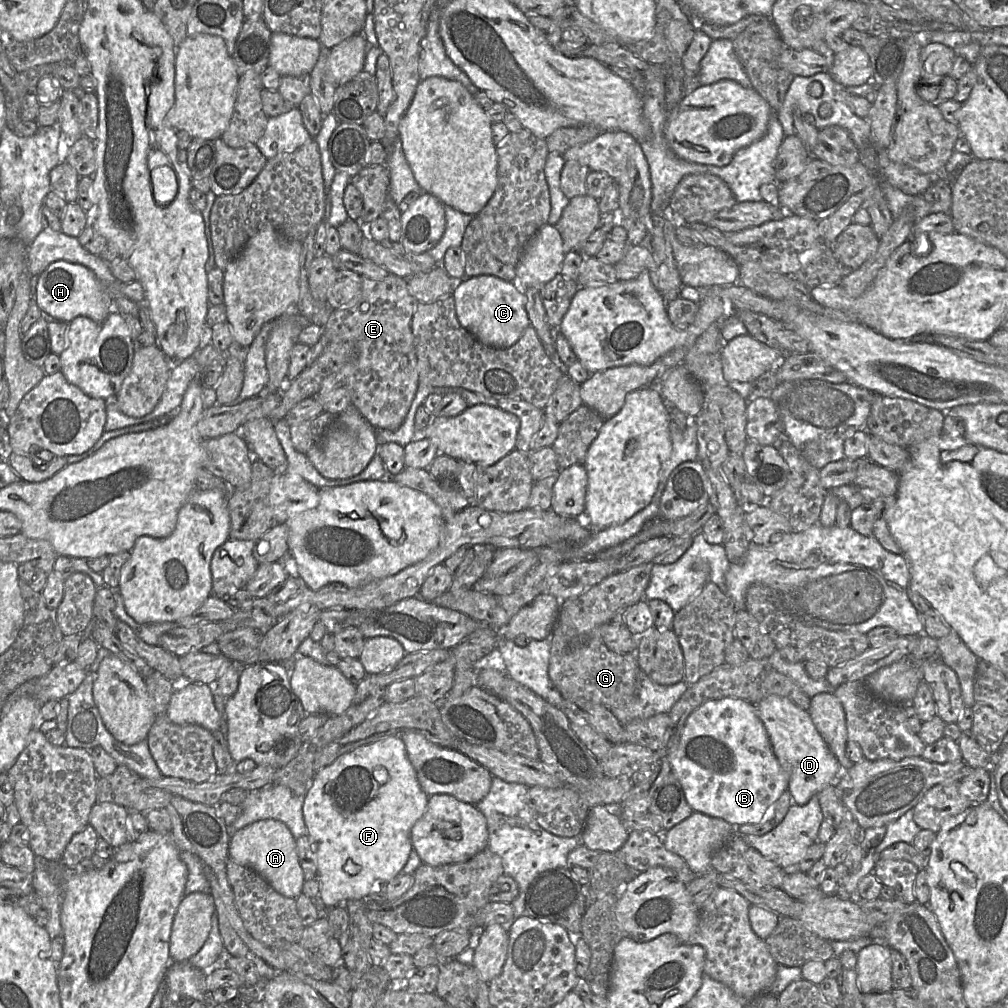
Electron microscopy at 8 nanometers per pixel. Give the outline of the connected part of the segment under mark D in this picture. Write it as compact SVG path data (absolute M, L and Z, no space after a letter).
M774 694L757 703L755 710L767 731L773 752L787 776L787 791L791 795L792 804L805 805L828 785L836 788L843 770L816 730L807 711L788 698Z

